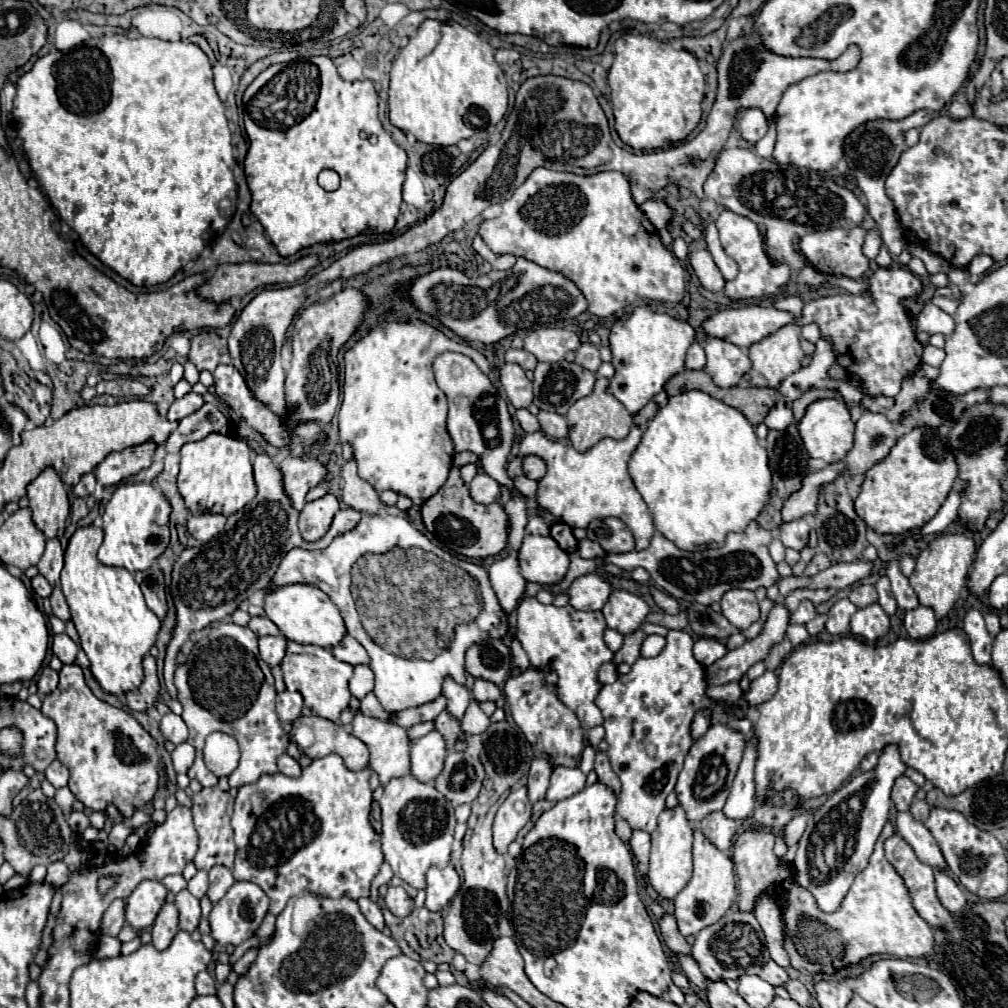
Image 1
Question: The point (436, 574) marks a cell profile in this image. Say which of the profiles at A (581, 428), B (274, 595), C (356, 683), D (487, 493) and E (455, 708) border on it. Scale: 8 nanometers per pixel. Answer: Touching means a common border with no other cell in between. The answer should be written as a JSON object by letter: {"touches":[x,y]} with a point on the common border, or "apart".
{"A":"apart","B":{"touches":[323,591]},"C":{"touches":[373,675]},"D":"apart","E":{"touches":[453,681]}}

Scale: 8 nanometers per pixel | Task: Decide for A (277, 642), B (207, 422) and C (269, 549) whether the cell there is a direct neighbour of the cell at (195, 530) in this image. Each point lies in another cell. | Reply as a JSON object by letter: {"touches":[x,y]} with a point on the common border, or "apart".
{"A":"apart","B":"apart","C":{"touches":[213,537]}}

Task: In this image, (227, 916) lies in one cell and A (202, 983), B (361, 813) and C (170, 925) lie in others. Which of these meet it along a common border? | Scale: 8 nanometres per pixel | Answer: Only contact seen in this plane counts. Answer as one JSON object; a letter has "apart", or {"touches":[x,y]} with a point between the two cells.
{"A":"apart","B":{"touches":[259,887]},"C":"apart"}

